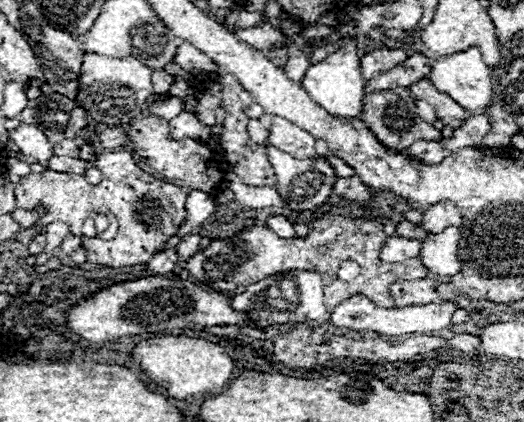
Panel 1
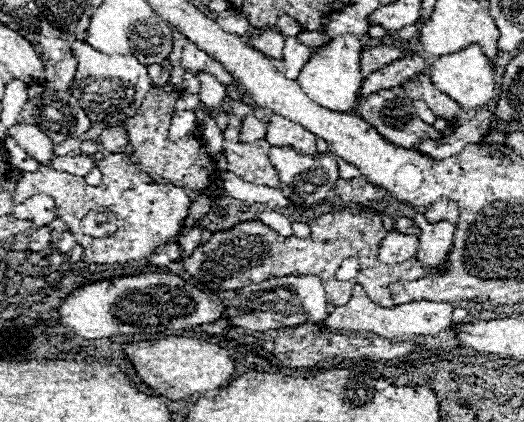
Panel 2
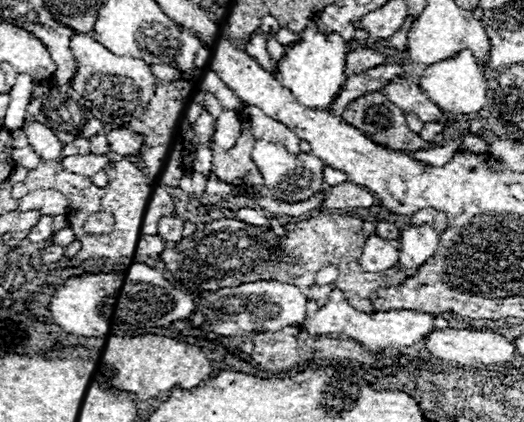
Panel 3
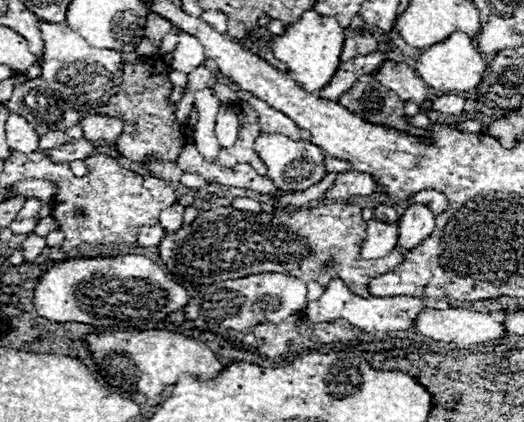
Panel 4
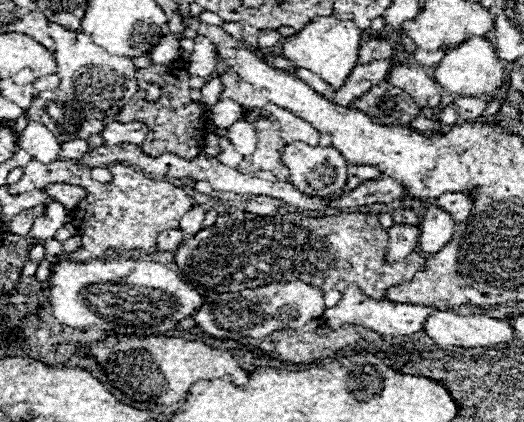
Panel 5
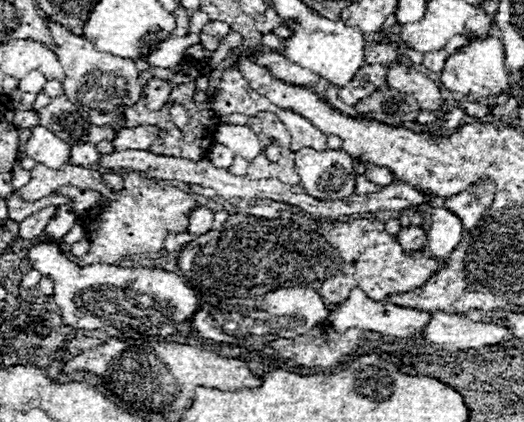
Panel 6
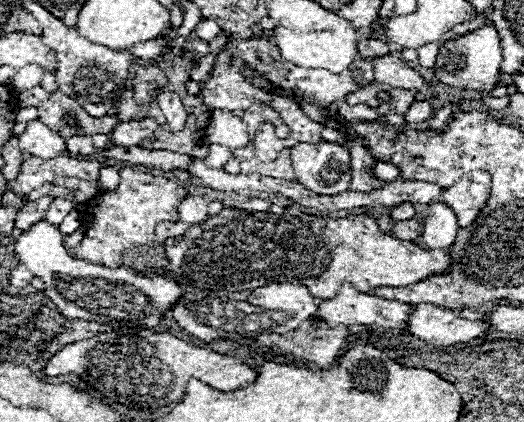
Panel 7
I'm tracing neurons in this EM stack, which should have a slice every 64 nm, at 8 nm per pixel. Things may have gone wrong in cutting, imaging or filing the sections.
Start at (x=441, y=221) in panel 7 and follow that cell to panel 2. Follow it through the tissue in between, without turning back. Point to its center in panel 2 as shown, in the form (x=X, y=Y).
(x=436, y=242)

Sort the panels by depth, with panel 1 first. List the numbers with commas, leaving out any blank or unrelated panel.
1, 2, 3, 4, 5, 6, 7

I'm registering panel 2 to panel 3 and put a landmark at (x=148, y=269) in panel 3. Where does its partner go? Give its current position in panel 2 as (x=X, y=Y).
(x=167, y=271)

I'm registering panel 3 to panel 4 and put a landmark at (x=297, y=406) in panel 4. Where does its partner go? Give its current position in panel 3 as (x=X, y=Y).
(x=294, y=417)

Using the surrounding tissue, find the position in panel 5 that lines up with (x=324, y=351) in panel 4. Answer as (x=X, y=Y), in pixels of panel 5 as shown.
(x=343, y=358)

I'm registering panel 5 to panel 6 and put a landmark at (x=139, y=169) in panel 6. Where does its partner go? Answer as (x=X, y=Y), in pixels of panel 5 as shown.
(x=132, y=163)

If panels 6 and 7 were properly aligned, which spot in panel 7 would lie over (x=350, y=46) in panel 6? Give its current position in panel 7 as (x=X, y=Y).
(x=344, y=41)

